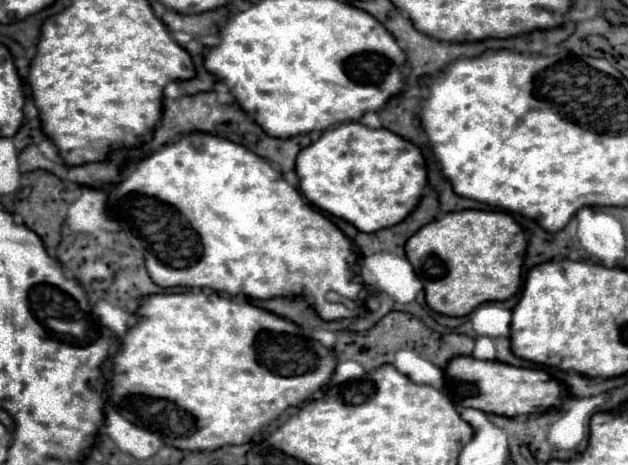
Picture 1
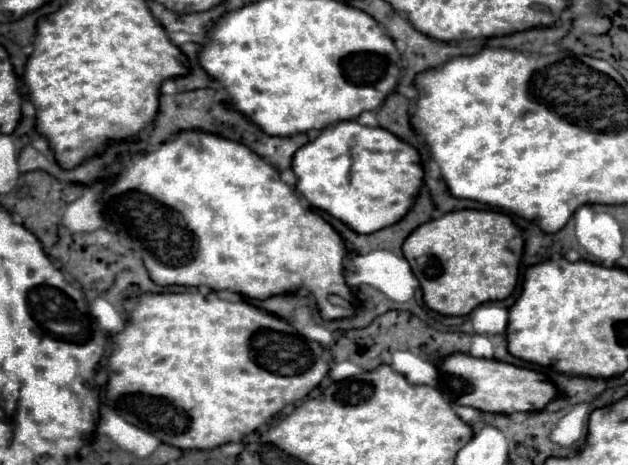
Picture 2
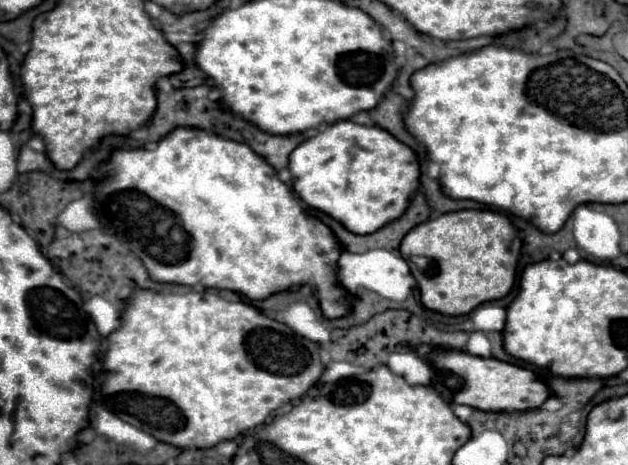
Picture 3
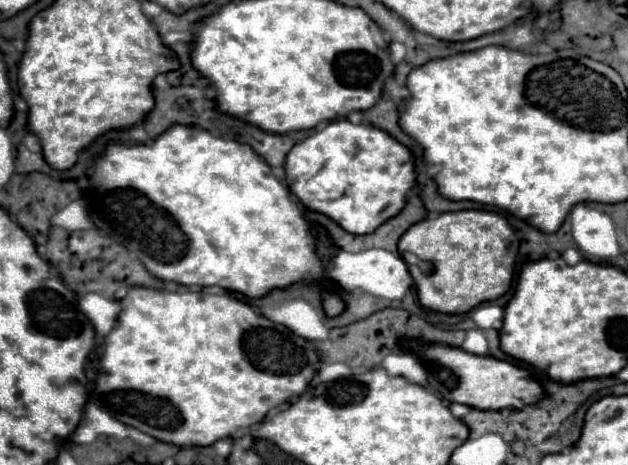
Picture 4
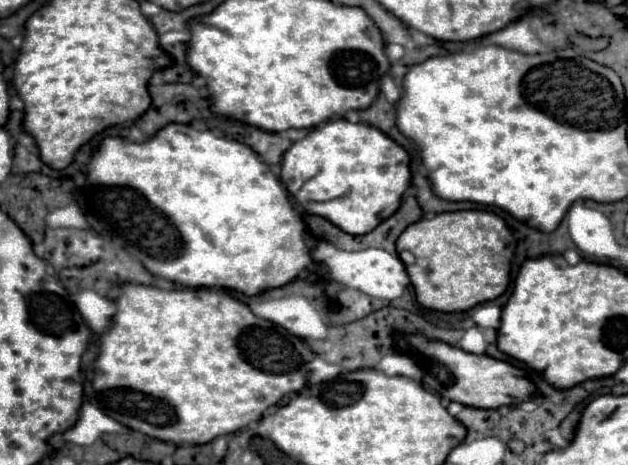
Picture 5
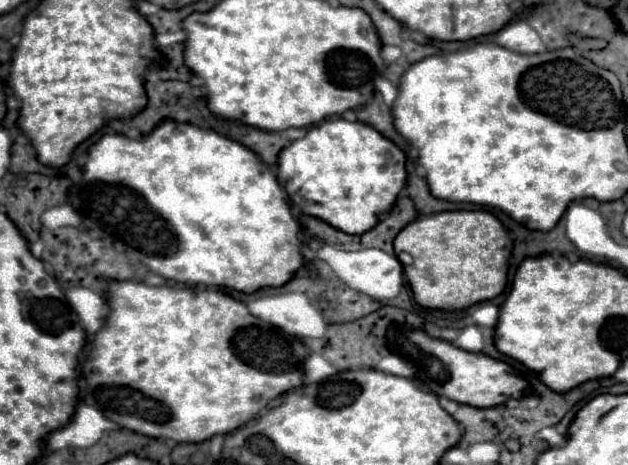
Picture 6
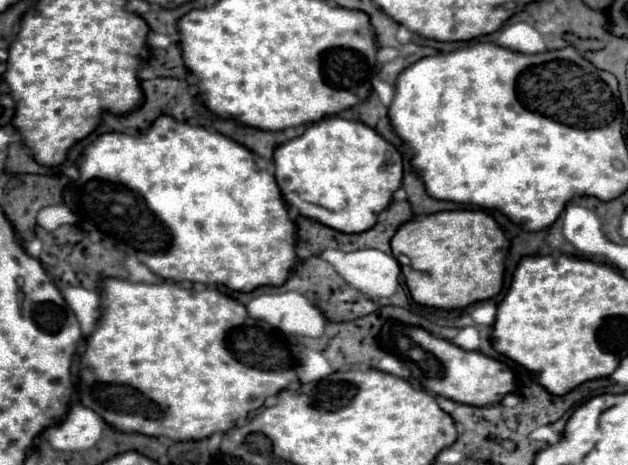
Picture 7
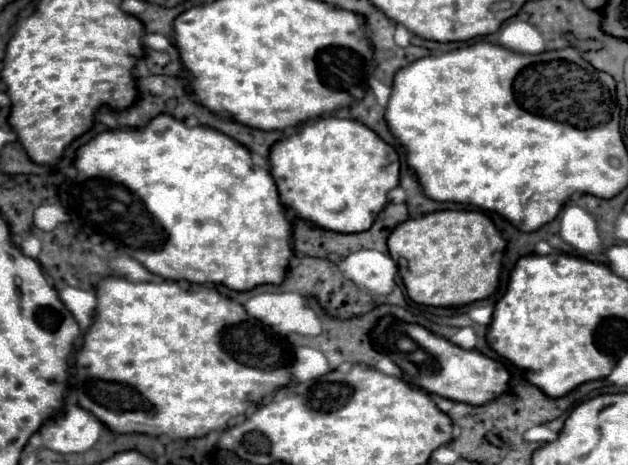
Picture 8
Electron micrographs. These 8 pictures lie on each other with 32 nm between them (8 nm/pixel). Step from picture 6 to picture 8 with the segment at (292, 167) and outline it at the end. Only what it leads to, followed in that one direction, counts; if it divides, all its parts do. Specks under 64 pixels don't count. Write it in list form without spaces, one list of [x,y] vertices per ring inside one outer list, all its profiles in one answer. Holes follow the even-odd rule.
[[[322,116],[302,124],[300,132],[270,146],[272,176],[280,202],[298,218],[332,232],[364,232],[386,206],[388,190],[398,186],[396,150],[358,120]]]

